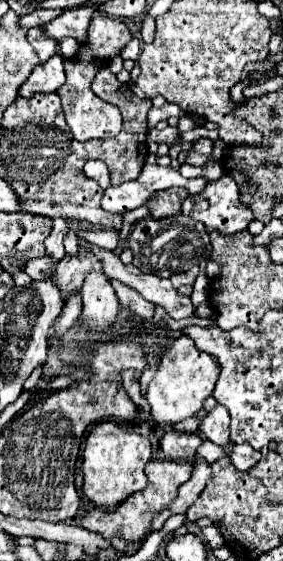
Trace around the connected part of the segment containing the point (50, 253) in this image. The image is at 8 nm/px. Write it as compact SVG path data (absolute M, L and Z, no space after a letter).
M54 219L52 233L50 233L48 239L44 241L46 257L50 257L54 265L64 257L64 245L62 245L62 239L64 239L64 233L66 233L66 231L68 231L66 219Z

